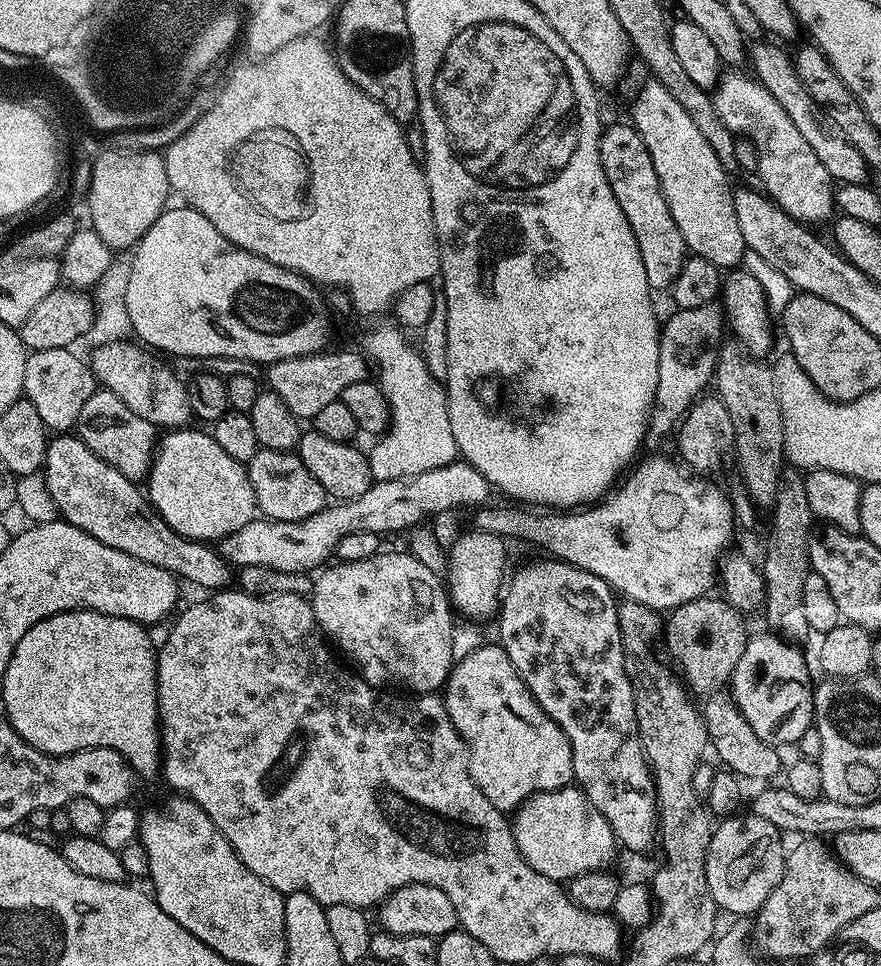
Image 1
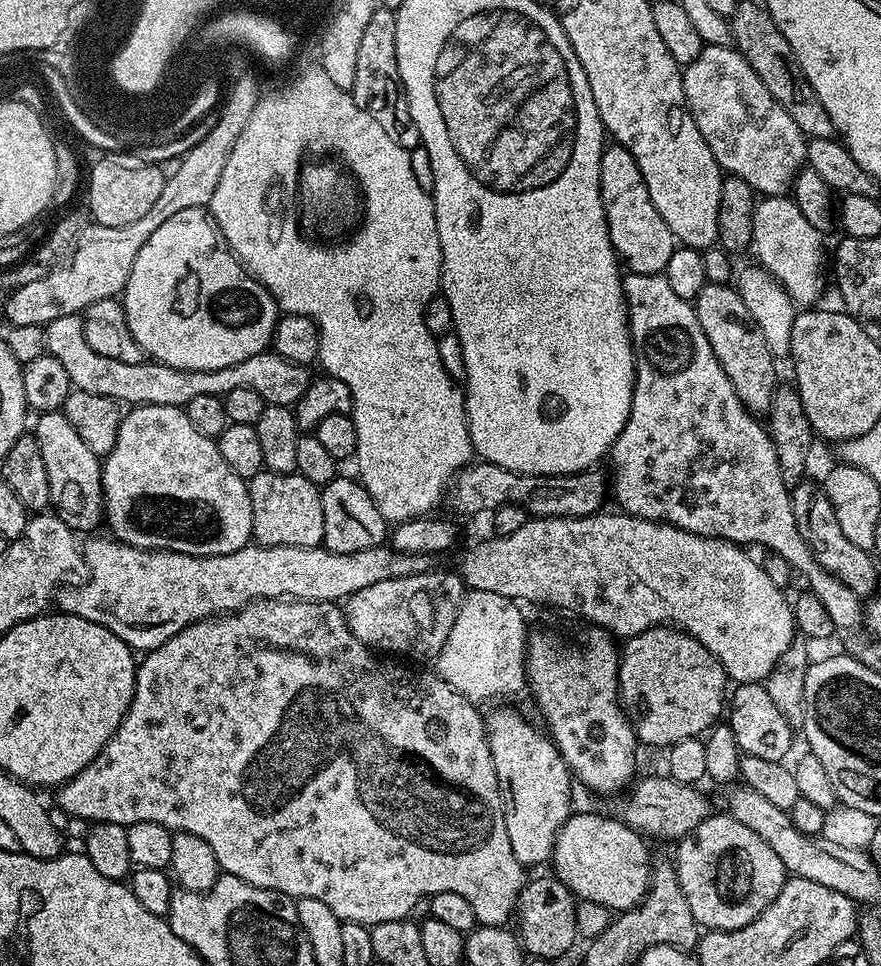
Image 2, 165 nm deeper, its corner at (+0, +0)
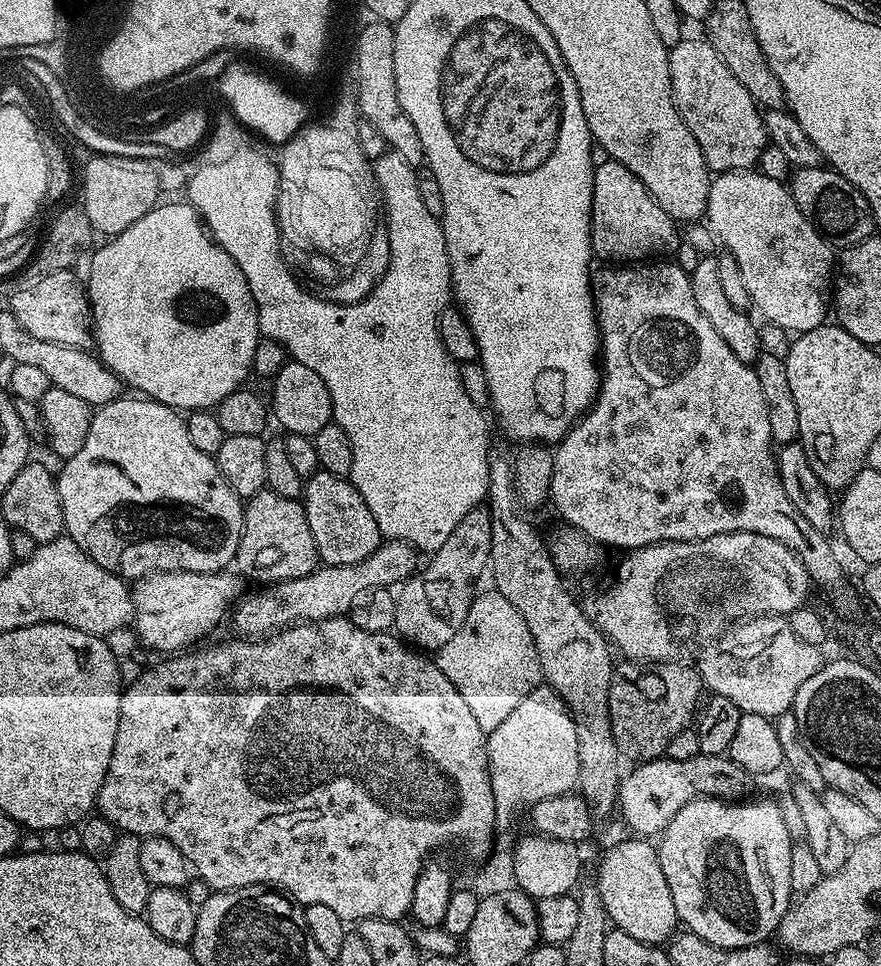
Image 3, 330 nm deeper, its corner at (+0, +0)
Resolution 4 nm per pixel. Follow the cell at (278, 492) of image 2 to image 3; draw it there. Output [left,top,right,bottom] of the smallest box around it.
[234,490,320,586]

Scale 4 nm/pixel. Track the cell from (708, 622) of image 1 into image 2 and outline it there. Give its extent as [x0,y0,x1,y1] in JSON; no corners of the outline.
[620,626,730,750]

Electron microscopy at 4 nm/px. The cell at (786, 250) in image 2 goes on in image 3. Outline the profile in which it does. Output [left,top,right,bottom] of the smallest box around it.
[705,169,825,334]

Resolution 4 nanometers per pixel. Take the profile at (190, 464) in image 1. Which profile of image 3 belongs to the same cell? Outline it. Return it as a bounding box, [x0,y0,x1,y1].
[56,398,244,582]

